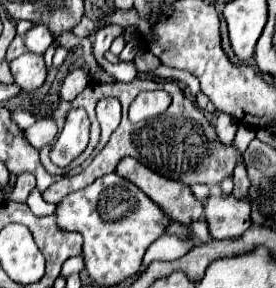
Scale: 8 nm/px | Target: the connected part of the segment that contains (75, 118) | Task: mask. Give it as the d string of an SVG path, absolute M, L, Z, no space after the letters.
M69 110L65 116L63 132L51 146L51 162L55 166L67 166L73 162L89 144L89 116L85 110Z

